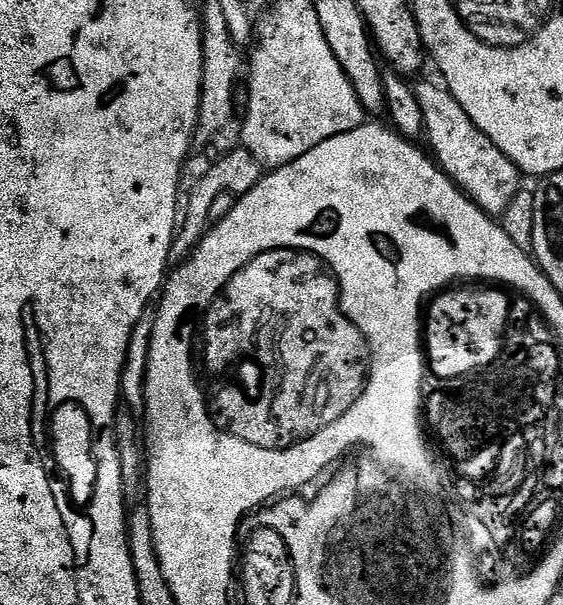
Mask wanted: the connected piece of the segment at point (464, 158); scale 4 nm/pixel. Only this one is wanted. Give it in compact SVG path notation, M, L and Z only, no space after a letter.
M415 83L414 90L420 103L421 113L424 115L425 139L431 142L430 150L433 158L445 174L476 203L482 211L492 217L502 216L504 209L513 201L513 197L521 189L521 172L477 125L461 109L461 105L446 86L434 87L431 83Z

